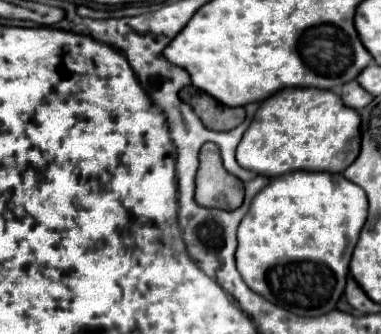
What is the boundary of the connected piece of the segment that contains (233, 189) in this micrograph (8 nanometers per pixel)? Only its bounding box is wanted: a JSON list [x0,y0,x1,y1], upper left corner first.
[196,142,244,210]

